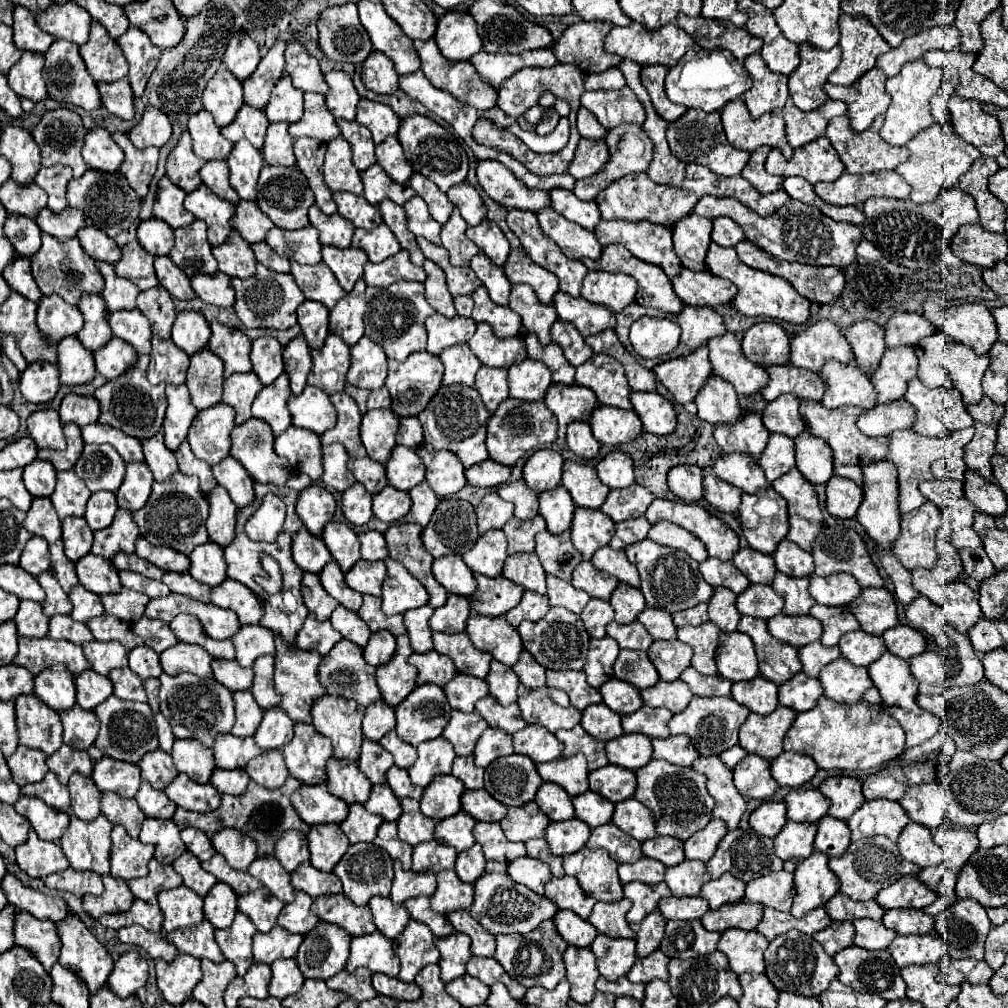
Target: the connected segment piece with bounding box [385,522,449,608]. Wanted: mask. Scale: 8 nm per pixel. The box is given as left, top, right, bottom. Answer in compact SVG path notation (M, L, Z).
M391 524L385 532L389 558L401 562L429 592L429 606L439 608L443 602L447 602L449 594L443 590L443 586L435 580L431 572L433 556L423 548L421 544L421 526L419 524Z

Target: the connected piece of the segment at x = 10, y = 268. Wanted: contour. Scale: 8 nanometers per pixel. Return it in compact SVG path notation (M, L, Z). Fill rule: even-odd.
M15 258L13 262L9 262L3 270L3 278L11 286L11 290L19 292L21 296L25 296L27 300L31 300L35 304L41 302L43 292L35 286L31 268L29 268L29 258Z

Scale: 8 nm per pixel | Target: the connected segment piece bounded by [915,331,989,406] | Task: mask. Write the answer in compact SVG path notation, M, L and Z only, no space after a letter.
M936 331L931 336L924 338L915 346L915 353L917 358L919 358L919 380L921 380L921 368L923 370L939 370L939 368L945 368L949 378L953 380L955 388L963 394L963 402L965 406L969 404L975 404L983 398L983 388L981 388L981 378L985 374L985 370L989 368L989 356L983 354L983 356L977 356L969 346L961 344L956 340L952 340L947 334Z

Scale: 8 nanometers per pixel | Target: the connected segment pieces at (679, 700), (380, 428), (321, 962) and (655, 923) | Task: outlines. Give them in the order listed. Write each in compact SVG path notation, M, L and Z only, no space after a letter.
M659 680L653 688L643 690L641 698L643 698L643 704L647 704L651 708L663 706L663 708L669 708L673 714L677 714L687 708L693 694L683 680L675 680L675 682Z
M389 408L369 410L361 422L361 442L367 456L375 462L389 462L393 448L397 446L395 436L399 428L399 418Z
M319 922L299 946L299 952L295 956L299 970L305 978L333 978L345 968L345 962L349 958L349 942L351 936L343 928Z
M659 910L647 914L641 922L631 924L633 932L637 934L637 956L647 958L651 952L655 952L665 936L665 918Z

